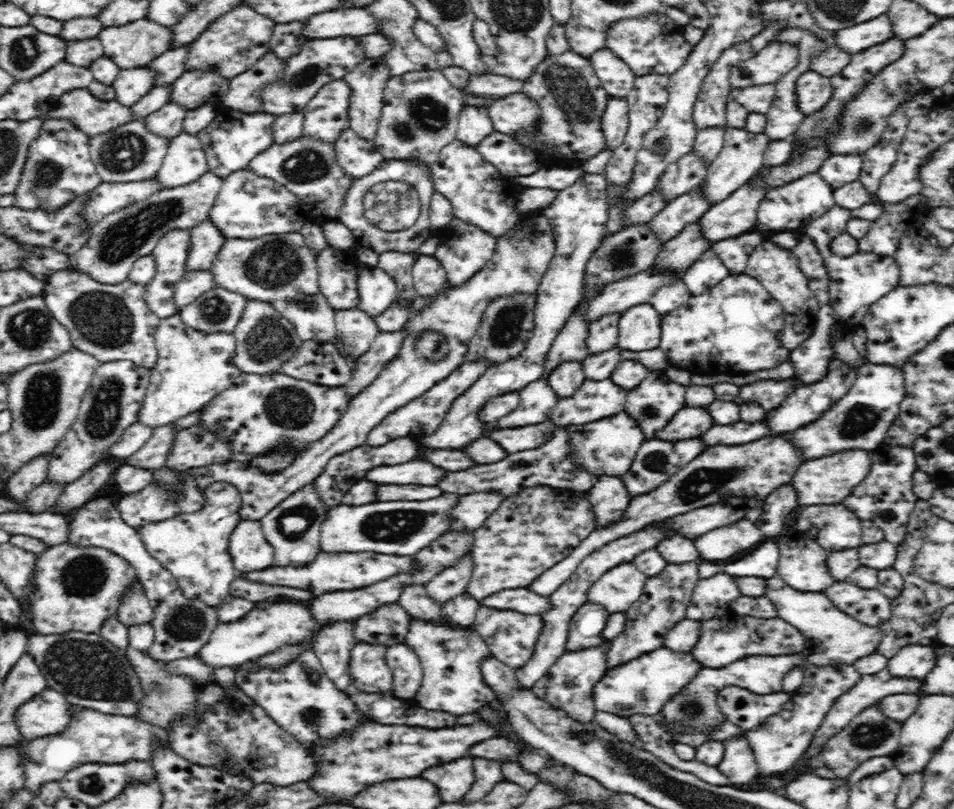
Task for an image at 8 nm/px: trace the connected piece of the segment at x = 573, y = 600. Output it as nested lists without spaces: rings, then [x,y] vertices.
[[[650,523],[650,526],[646,525],[643,529],[632,532],[632,534],[627,534],[622,536],[622,538],[618,538],[618,540],[613,540],[607,545],[601,546],[600,549],[595,550],[590,556],[586,556],[583,562],[578,565],[574,574],[571,574],[570,578],[550,596],[552,608],[542,614],[544,628],[540,638],[538,638],[534,656],[532,656],[532,660],[524,668],[515,669],[515,675],[520,680],[520,683],[524,687],[531,689],[531,686],[534,686],[534,683],[538,682],[547,673],[547,670],[556,662],[556,659],[564,654],[570,619],[576,614],[578,608],[587,602],[588,589],[598,578],[607,570],[610,570],[610,568],[623,563],[633,562],[638,553],[646,552],[650,548],[656,549],[658,542],[676,535],[678,535],[676,530],[664,530],[664,528],[656,527],[656,525]]]

